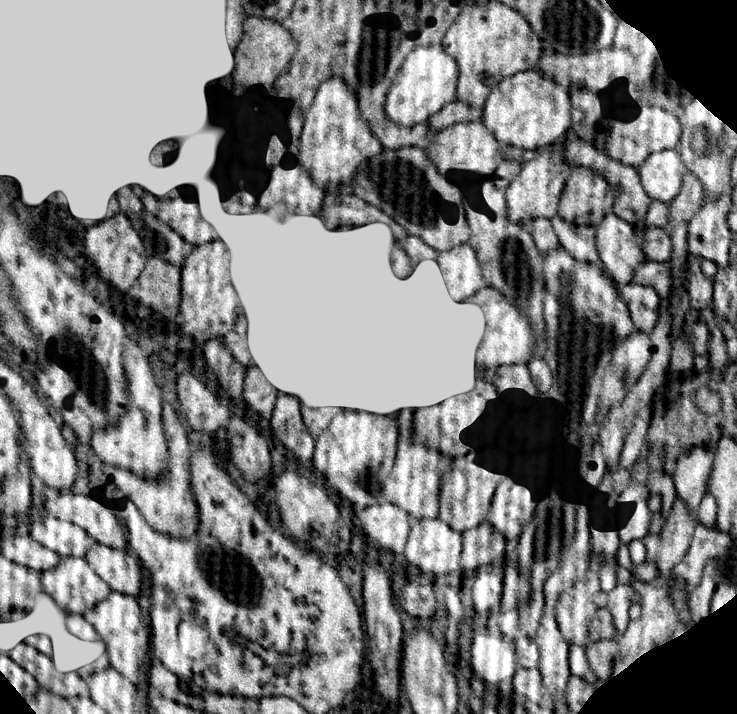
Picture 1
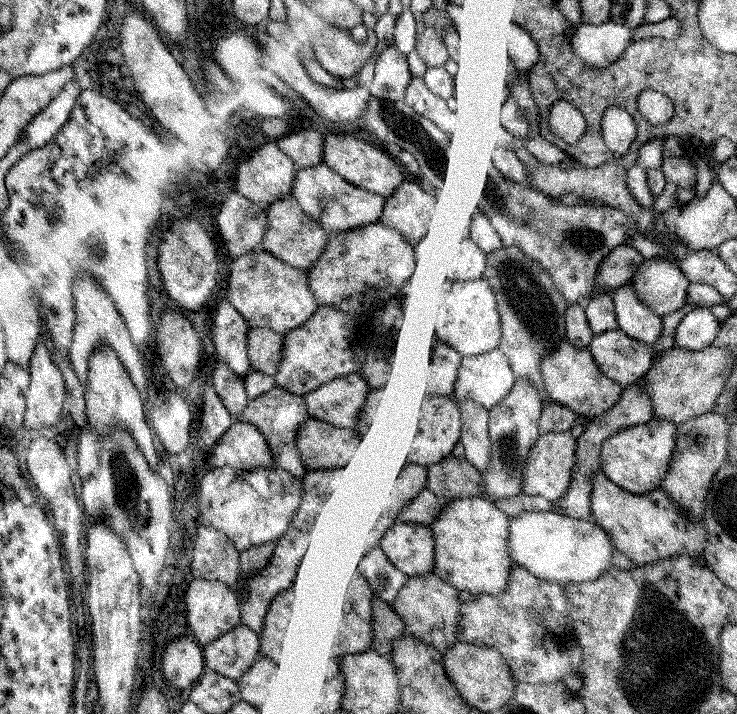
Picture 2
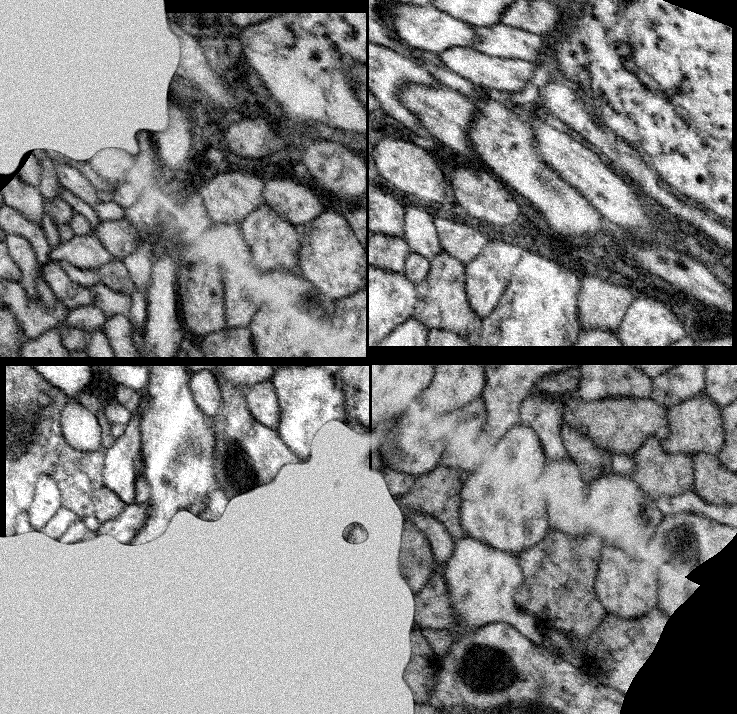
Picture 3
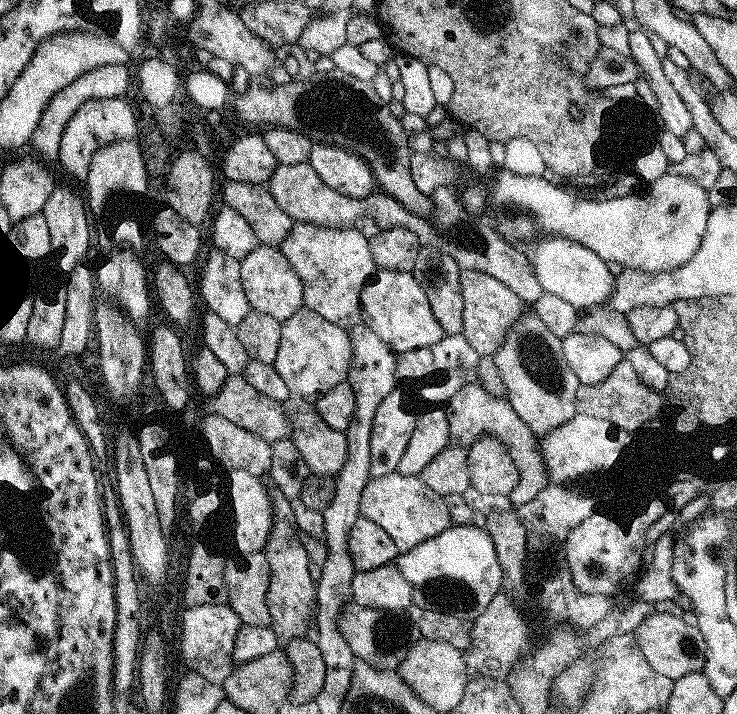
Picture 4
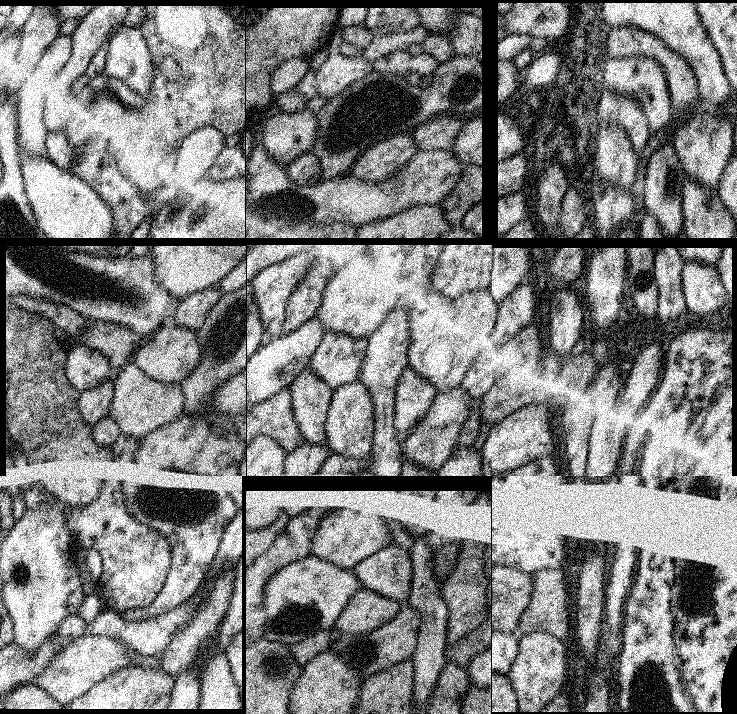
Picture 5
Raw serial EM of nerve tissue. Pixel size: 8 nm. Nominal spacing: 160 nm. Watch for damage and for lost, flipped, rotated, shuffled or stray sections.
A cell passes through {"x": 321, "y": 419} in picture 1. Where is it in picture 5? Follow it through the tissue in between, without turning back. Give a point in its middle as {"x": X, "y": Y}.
{"x": 480, "y": 313}

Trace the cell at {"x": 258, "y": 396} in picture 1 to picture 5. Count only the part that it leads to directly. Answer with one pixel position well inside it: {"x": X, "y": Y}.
{"x": 517, "y": 310}

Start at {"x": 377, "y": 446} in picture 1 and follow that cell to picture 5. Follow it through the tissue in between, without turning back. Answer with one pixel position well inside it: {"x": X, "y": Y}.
{"x": 468, "y": 265}

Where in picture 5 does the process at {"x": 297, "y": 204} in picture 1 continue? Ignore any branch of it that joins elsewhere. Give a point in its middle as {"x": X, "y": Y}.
{"x": 389, "y": 573}

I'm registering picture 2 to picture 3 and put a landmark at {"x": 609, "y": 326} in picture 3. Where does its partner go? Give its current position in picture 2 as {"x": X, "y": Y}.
{"x": 219, "y": 580}

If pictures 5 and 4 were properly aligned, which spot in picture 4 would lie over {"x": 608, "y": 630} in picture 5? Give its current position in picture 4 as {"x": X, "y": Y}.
{"x": 134, "y": 603}

